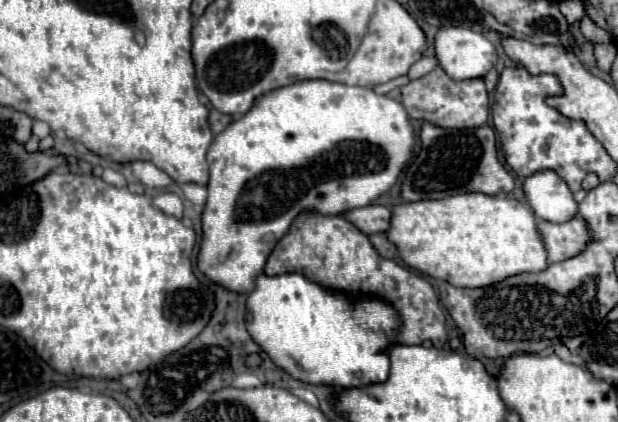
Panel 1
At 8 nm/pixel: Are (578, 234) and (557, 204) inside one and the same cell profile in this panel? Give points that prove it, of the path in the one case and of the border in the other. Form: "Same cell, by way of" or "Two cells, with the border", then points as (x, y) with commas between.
Two cells, with the border (537, 220), (542, 219), (553, 223), (564, 223), (569, 222), (569, 219), (578, 217), (579, 215)

